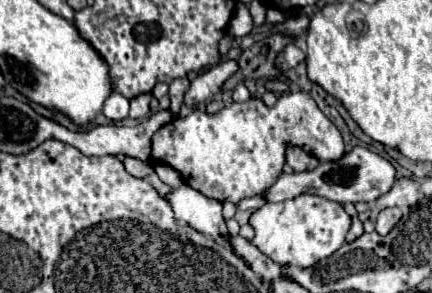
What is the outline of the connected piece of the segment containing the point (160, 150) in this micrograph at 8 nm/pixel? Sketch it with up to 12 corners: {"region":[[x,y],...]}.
{"region":[[305,92],[193,110],[151,160],[237,204],[283,172],[287,144],[321,162],[343,138]]}

